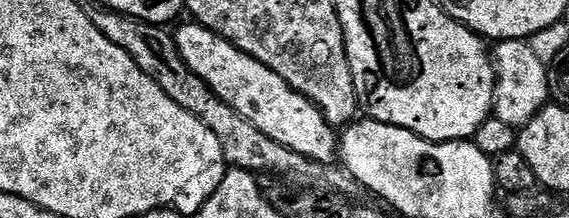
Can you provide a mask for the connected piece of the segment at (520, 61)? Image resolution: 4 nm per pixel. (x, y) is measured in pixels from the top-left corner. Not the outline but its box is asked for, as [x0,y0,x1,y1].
[492,40,550,130]

